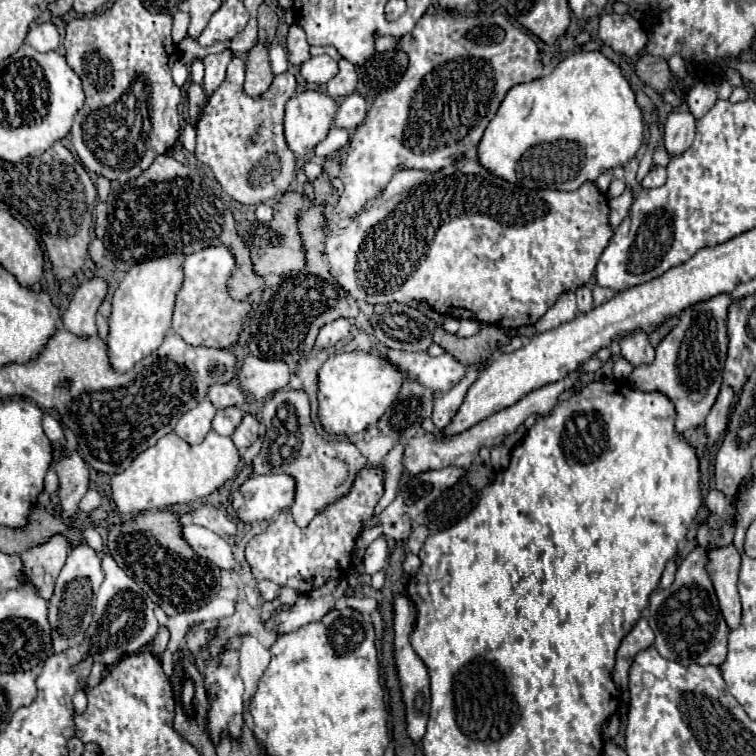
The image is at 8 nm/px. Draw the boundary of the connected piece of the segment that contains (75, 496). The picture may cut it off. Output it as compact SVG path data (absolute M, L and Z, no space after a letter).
M77 452L65 458L53 458L61 482L61 518L69 520L79 512L79 502L89 490L89 472Z

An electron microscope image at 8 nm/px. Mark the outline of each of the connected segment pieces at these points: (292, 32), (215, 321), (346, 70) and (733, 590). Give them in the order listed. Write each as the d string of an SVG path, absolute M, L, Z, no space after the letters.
M293 24L287 34L287 56L289 56L289 62L295 66L301 66L303 62L311 58L309 44L305 40L305 32L297 24Z
M207 246L185 258L183 272L185 284L177 294L177 304L173 312L171 330L181 336L191 346L209 348L235 348L239 334L243 332L245 318L253 316L253 306L233 300L229 294L229 276L237 270L237 260L233 258L229 246Z
M341 58L339 60L339 74L325 84L325 90L331 98L345 98L355 92L355 86L357 86L355 66L349 60Z
M735 546L709 550L709 574L715 584L721 612L731 630L737 628L741 620L741 600L737 592L739 568L741 568L741 556Z

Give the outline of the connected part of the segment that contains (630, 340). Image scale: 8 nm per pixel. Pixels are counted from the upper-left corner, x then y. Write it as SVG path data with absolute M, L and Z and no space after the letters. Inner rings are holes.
M633 334L621 340L621 356L633 366L641 366L653 362L655 350L647 342L647 334Z

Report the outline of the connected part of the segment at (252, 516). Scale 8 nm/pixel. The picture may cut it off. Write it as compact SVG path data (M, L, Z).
M289 474L251 476L235 494L233 508L243 522L269 520L293 504L297 482Z

